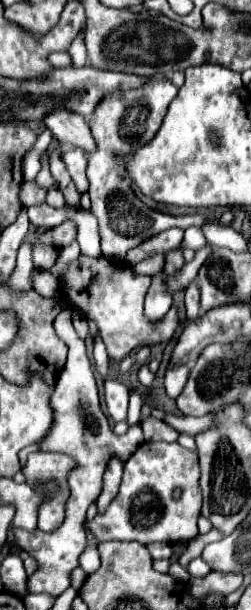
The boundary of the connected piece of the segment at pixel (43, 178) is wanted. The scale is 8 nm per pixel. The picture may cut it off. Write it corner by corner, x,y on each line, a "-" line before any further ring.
45,151
42,155
41,163
42,167
40,172
37,174
35,181
39,186
45,187
45,188
50,188
51,186
56,186
59,188
58,183
54,180
50,173
49,169
49,157
47,152

